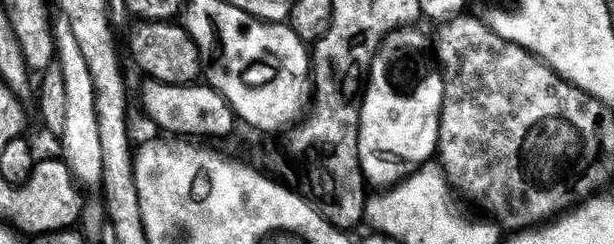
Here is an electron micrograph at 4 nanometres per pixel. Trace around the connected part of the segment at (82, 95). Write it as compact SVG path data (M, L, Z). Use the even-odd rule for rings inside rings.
M59 18L54 25L56 53L58 63L63 71L67 89L66 127L62 134L64 141L64 159L68 164L73 178L88 187L96 188L103 182L104 168L102 167L102 143L99 142L98 117L96 96L94 95L93 80L90 78L89 67L82 56L82 49L74 38L69 21Z

